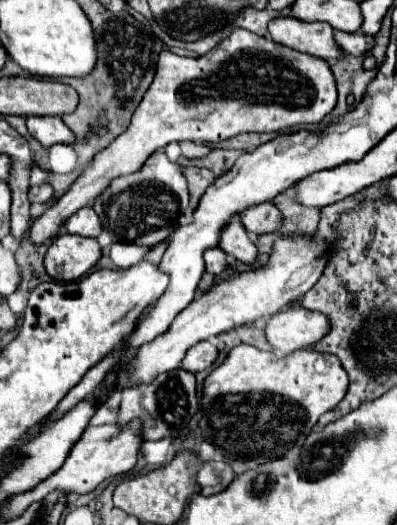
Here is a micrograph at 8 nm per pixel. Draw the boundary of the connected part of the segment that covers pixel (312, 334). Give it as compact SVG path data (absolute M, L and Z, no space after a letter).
M284 310L274 314L264 328L266 340L278 356L288 356L290 352L312 346L326 334L328 320L324 314L310 310Z

